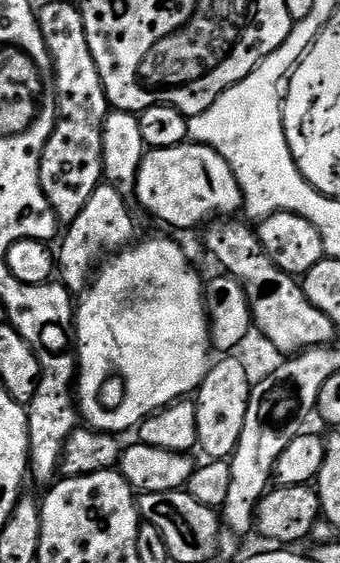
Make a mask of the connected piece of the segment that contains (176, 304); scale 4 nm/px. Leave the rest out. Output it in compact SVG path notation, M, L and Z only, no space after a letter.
M173 240L138 243L112 254L98 268L75 307L77 406L80 416L96 431L120 433L138 428L162 407L194 396L213 362L204 280L199 280L186 253Z

